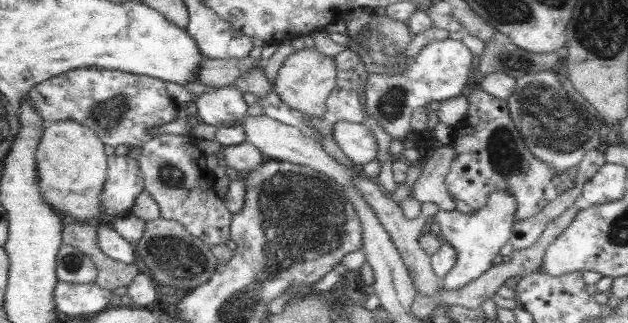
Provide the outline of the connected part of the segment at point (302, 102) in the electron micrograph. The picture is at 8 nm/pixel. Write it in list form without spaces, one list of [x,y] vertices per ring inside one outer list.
[[[302,48],[293,51],[279,68],[275,90],[290,109],[296,109],[305,117],[326,117],[328,112],[327,99],[332,90],[339,85],[339,70],[336,58],[323,55],[318,49]]]

